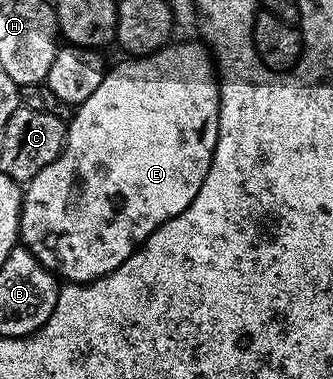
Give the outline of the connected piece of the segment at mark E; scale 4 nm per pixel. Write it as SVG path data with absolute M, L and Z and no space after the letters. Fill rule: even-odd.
M180 42L177 46L169 44L156 54L124 60L128 62L114 67L113 70L111 67L105 73L102 84L98 84L98 89L83 104L75 107L73 114L76 115L73 116L72 122L70 118L66 126L64 151L53 162L46 164L46 168L42 168L38 176L34 176L23 187L24 202L20 205L19 241L45 268L51 270L57 279L65 283L92 282L95 278L114 272L114 268L121 266L133 250L137 250L163 222L190 208L194 196L198 196L198 188L202 188L202 180L206 180L206 172L210 172L210 164L216 151L220 119L220 83L209 51L197 42Z

